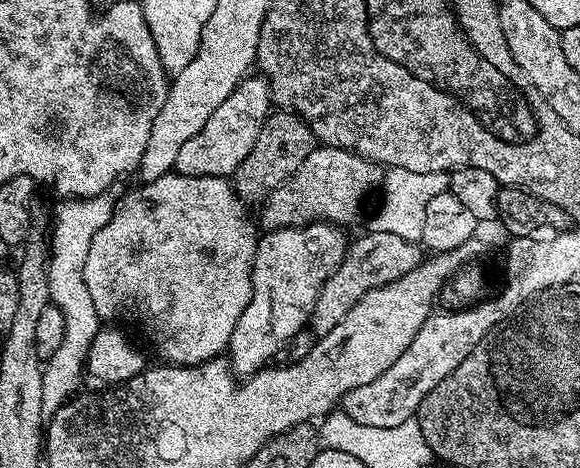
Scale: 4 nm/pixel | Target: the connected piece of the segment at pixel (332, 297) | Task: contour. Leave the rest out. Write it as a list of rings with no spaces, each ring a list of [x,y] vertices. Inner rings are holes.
[[[364,232],[365,235],[355,238],[348,244],[346,254],[331,272],[314,303],[314,311],[309,322],[316,336],[328,334],[348,314],[353,306],[369,290],[395,282],[401,275],[408,274],[423,259],[422,248],[413,241],[402,239],[399,235],[388,232]]]

